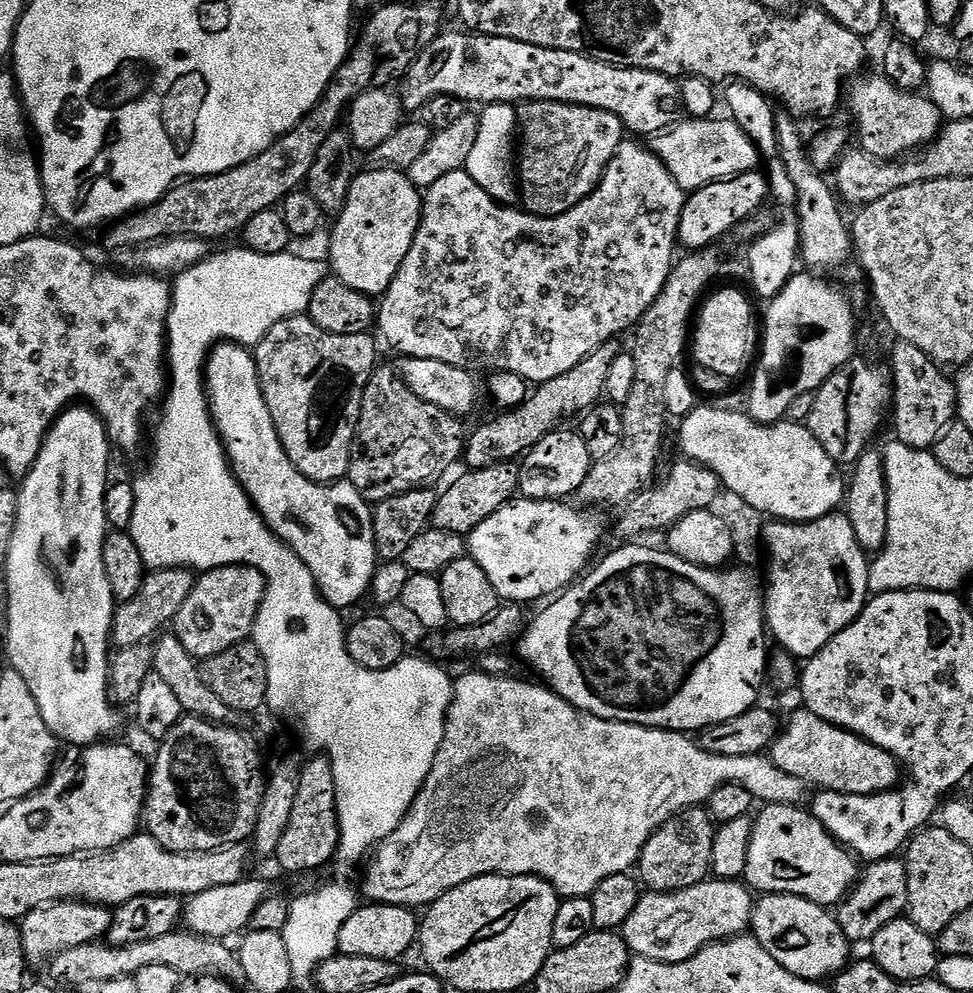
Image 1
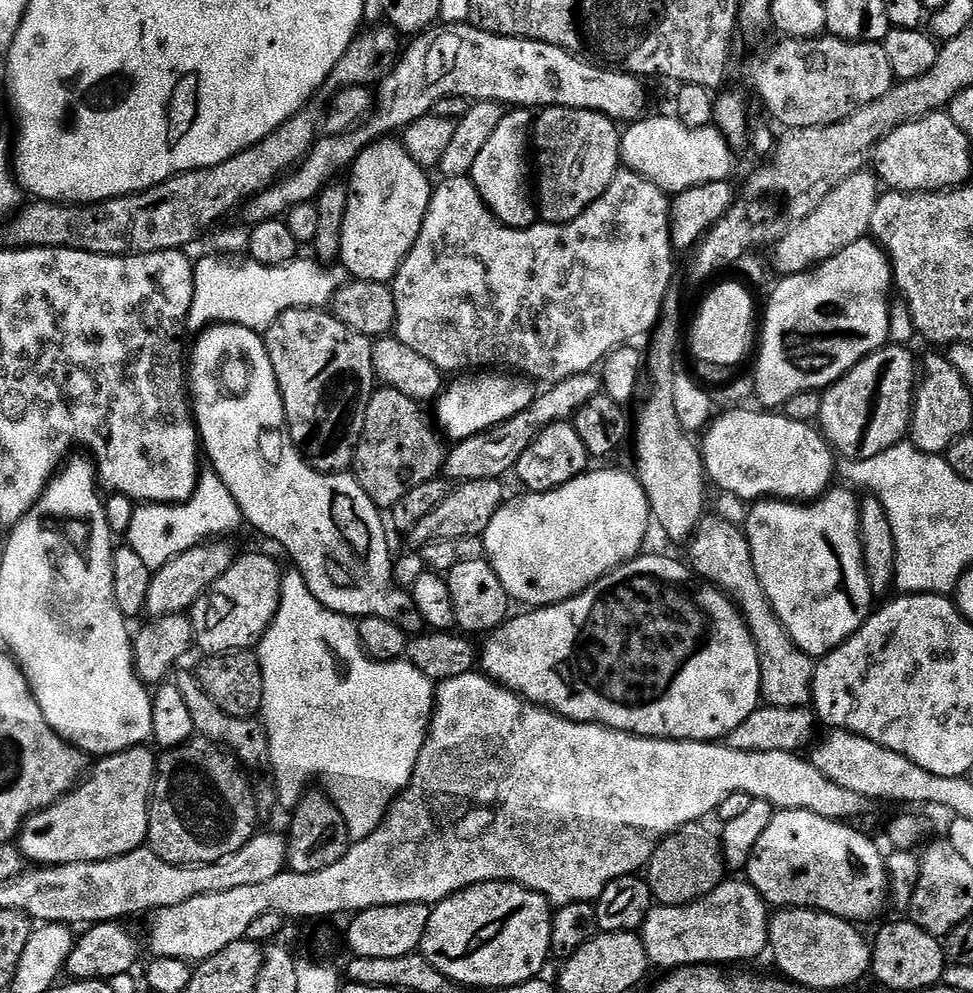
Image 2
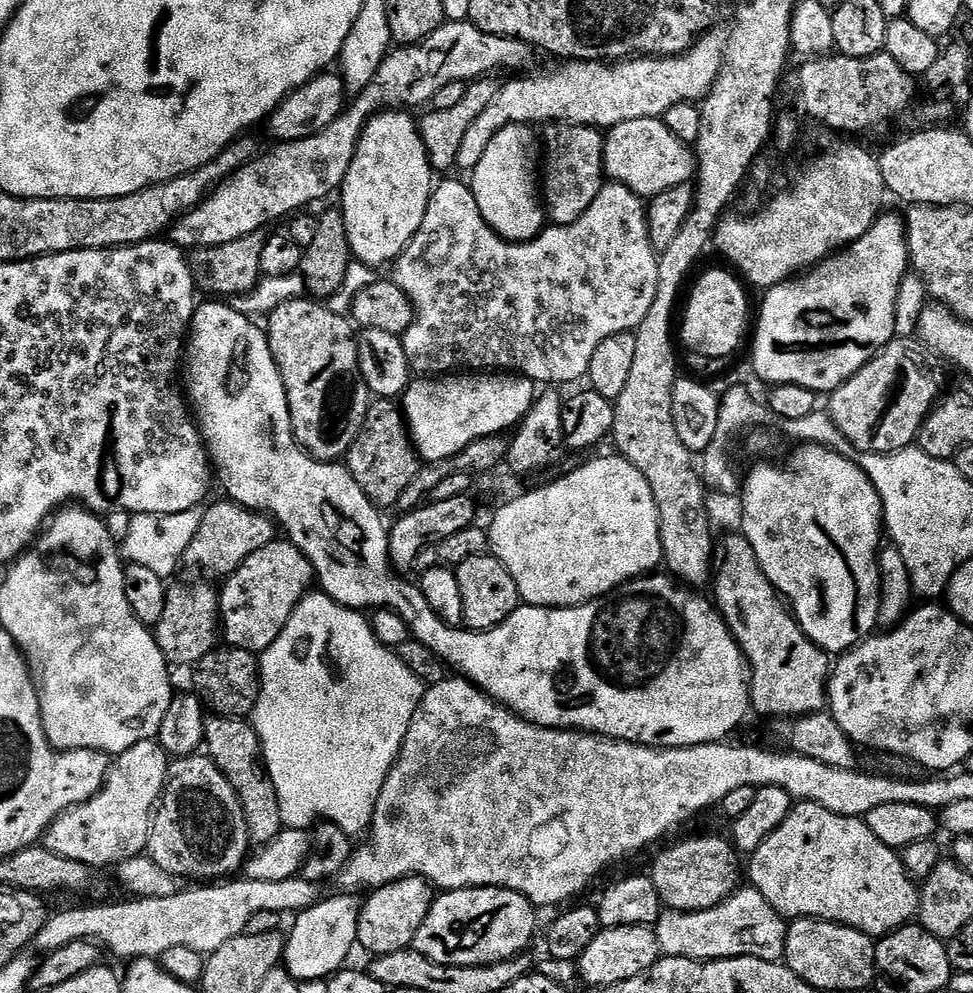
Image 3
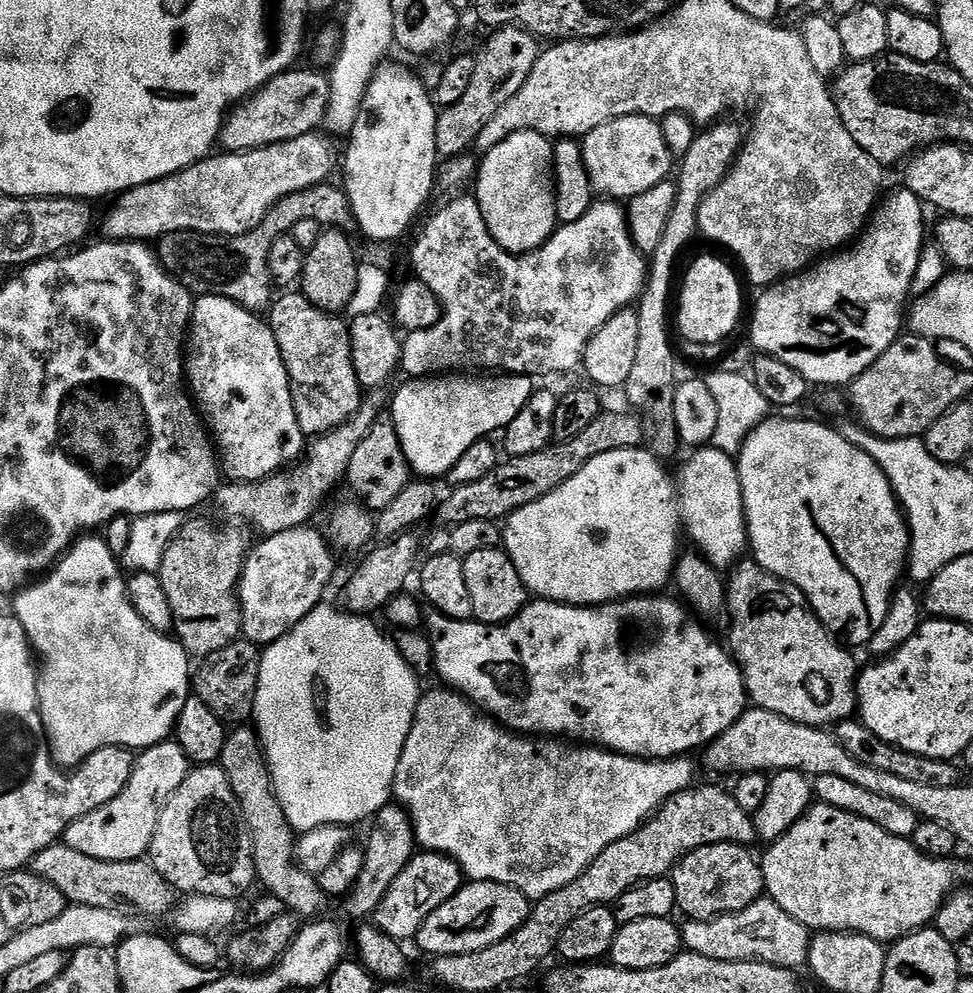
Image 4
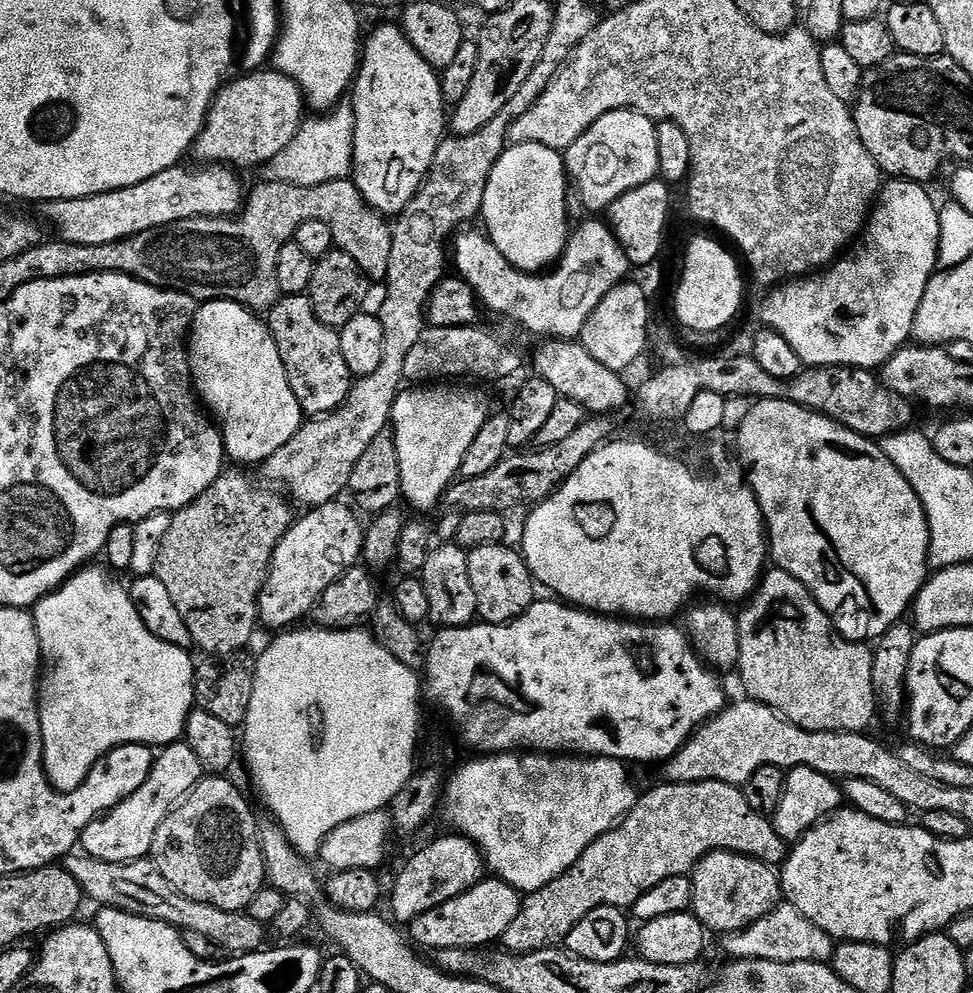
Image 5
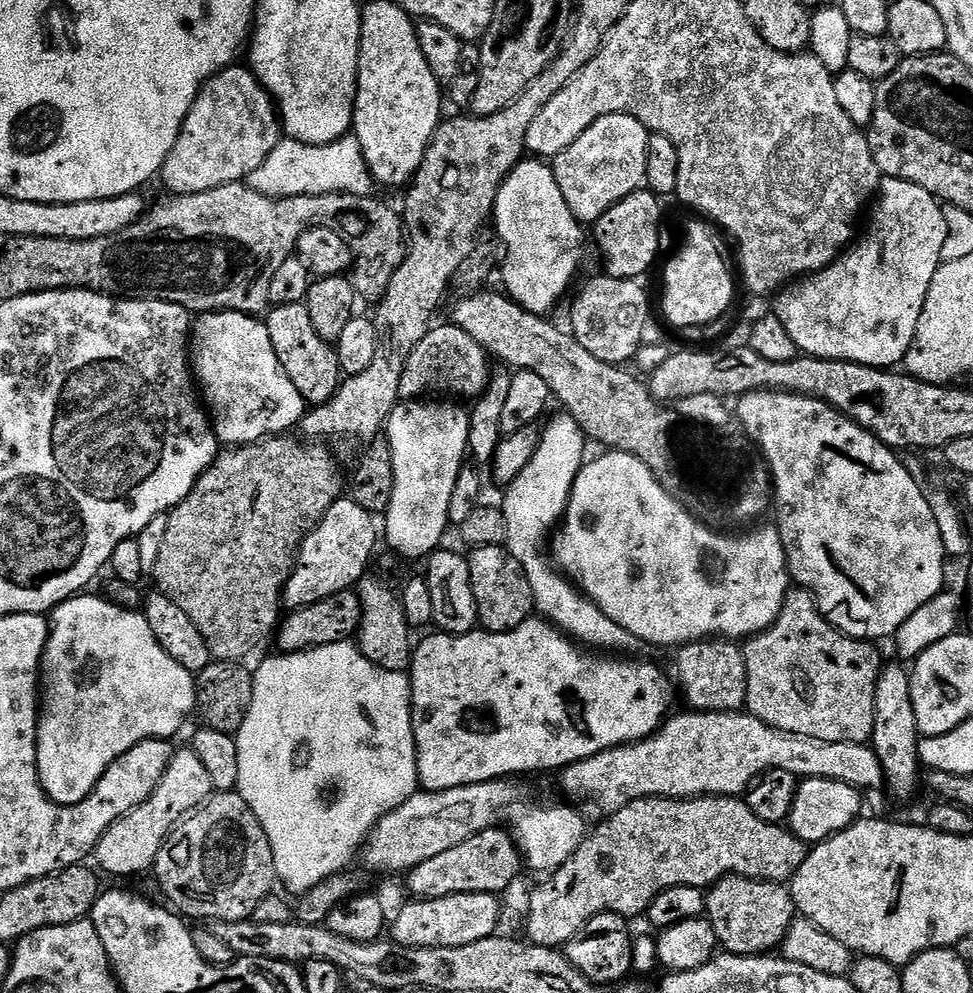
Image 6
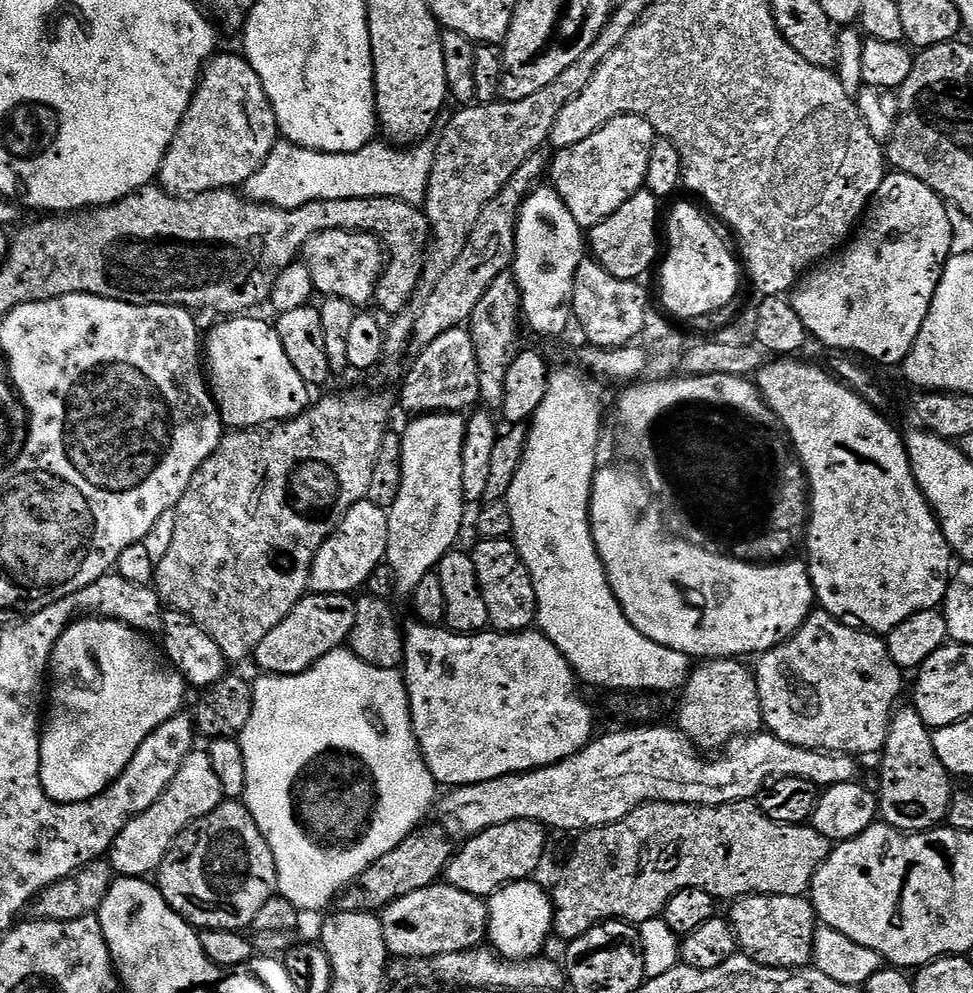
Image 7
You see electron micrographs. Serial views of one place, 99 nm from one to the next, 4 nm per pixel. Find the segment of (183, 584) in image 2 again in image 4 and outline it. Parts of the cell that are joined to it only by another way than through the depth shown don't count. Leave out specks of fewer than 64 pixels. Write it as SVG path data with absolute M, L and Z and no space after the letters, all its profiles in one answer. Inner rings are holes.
M380 390L369 391L363 397L360 409L342 427L315 437L307 445L306 455L291 470L281 470L275 476L268 476L259 482L221 483L214 493L214 501L220 507L221 514L229 516L232 519L229 521L239 522L241 525L253 524L258 531L264 532L260 534L265 537L305 527L311 521L308 519L323 506L324 499L339 484L345 483L350 458L354 458L354 450L358 450L358 442L366 438L370 426L374 426L374 422L382 414L383 408L380 407L383 404L385 407L386 404L384 394Z

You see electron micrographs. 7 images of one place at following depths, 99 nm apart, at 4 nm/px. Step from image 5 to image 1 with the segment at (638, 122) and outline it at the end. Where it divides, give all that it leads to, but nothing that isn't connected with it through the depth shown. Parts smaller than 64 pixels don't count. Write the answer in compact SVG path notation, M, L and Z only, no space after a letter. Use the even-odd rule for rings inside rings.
M731 118L716 120L681 119L671 128L651 137L650 148L666 166L685 193L691 194L702 186L719 180L731 180L744 172L757 171L761 163L759 150L750 137Z

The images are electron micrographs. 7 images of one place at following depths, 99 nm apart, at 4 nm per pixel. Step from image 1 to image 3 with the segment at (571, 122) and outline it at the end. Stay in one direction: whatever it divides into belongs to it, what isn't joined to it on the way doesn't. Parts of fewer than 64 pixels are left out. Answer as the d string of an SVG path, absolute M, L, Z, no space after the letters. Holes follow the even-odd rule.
M552 122L542 132L542 203L553 225L573 224L598 198L606 183L604 136L587 124Z

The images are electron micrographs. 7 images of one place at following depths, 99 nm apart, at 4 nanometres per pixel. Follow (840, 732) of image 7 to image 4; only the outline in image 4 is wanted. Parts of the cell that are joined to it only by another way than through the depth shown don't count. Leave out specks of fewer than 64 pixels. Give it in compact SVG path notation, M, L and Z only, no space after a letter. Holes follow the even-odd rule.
M751 558L741 559L739 563L731 569L730 575L726 580L726 587L728 590L726 616L727 619L732 619L732 648L730 644L730 652L736 663L740 665L740 673L744 675L744 687L750 697L751 703L755 705L755 707L765 708L767 712L785 716L788 720L794 721L795 724L836 726L840 724L841 721L847 721L858 708L856 703L858 663L856 664L855 658L848 653L851 651L849 651L843 643L837 642L832 633L824 627L824 623L816 617L815 612L812 611L812 605L809 604L808 598L805 596L804 592L798 590L793 584L789 584L788 581L780 580L777 576L772 576L766 569L760 567L760 565Z

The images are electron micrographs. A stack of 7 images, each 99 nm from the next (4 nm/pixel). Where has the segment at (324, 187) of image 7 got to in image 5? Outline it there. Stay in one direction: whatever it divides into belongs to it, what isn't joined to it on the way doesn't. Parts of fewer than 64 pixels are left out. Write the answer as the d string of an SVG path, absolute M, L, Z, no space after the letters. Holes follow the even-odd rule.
M348 102L337 104L327 114L305 119L294 142L290 142L290 146L286 146L286 150L267 165L266 171L272 175L269 177L277 184L294 186L322 186L326 182L345 179L352 170L355 129L356 119Z

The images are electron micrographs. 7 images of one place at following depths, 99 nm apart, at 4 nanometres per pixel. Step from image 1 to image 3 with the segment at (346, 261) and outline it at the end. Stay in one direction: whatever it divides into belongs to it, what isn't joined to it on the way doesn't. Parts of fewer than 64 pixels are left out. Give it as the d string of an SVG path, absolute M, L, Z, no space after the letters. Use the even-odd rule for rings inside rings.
M385 110L364 127L356 153L339 189L352 255L369 266L391 265L418 234L432 197L434 169L428 160L418 120L408 110Z

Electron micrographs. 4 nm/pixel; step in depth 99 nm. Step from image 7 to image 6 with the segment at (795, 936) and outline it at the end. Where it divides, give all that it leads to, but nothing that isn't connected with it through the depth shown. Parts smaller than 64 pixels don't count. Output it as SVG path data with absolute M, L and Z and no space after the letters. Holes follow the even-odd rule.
M726 876L707 889L706 895L706 918L714 926L723 951L733 956L759 956L779 949L798 916L791 891L780 882Z

